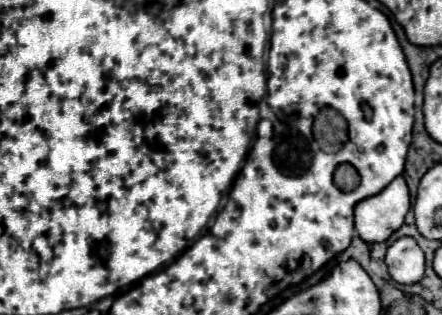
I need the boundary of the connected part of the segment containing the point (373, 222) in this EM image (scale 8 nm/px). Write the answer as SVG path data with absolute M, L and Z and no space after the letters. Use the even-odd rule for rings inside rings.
M397 176L379 194L369 196L355 206L355 232L365 242L385 242L401 228L409 206L409 188L405 178Z

